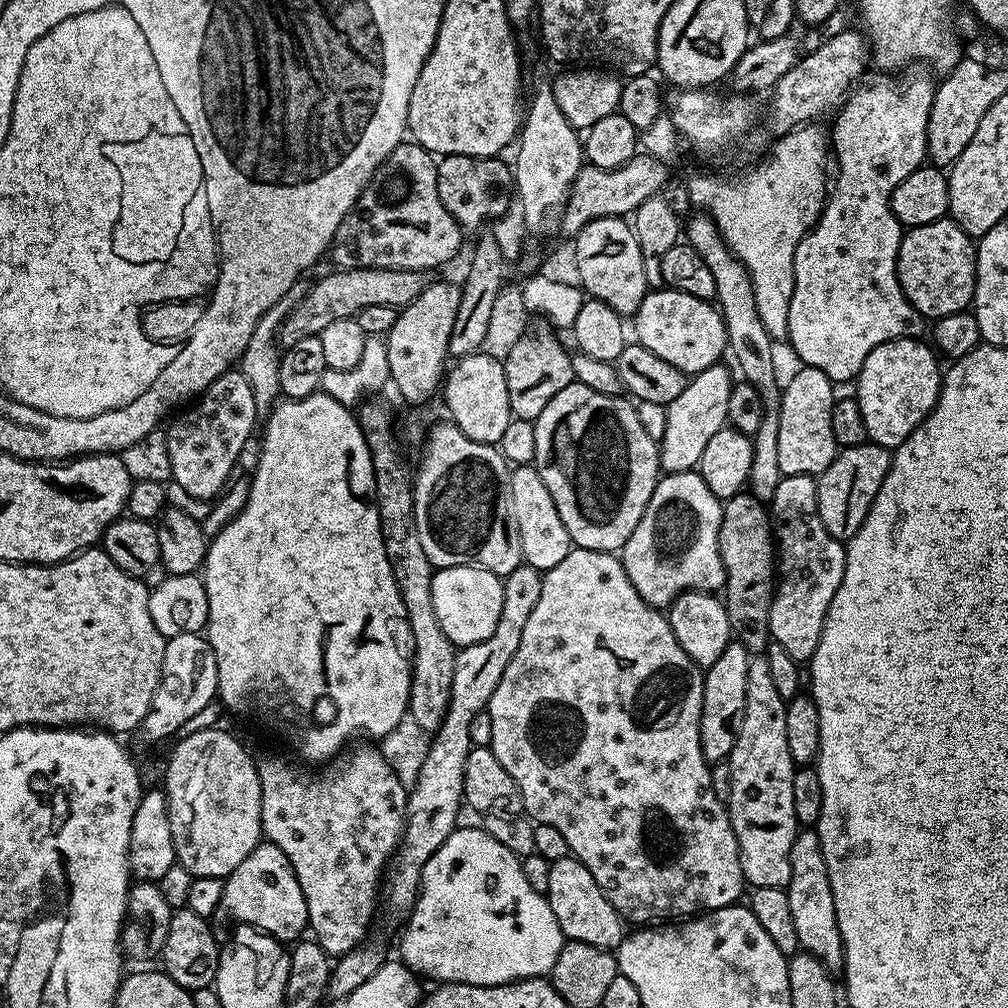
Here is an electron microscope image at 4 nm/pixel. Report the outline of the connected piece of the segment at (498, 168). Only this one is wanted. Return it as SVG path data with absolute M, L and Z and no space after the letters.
M445 156L436 164L438 198L442 198L442 206L450 210L461 229L483 229L484 220L495 221L508 211L508 195L514 192L513 169L502 161L487 156Z

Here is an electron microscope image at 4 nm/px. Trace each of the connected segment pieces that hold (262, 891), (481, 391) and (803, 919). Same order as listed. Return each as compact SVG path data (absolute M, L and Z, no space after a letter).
M261 842L248 855L246 862L224 880L222 908L234 919L269 932L276 940L299 941L309 927L306 898L294 874L294 866L290 866L286 854L282 854L278 846L267 842Z
M481 350L473 352L471 356L459 357L453 364L456 365L447 369L446 379L442 384L444 404L452 415L449 416L451 423L459 426L466 438L474 438L474 442L499 445L506 426L510 426L514 418L510 410L510 394L506 394L503 363Z
M801 831L791 841L786 857L786 868L790 873L790 879L786 884L786 891L790 898L790 914L794 917L794 930L798 930L801 949L812 956L817 956L829 970L843 969L844 943L836 921L834 894L830 886L826 862L815 831Z

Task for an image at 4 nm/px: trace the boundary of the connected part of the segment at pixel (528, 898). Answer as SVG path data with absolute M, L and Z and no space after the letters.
M480 826L464 827L454 829L422 870L420 897L407 917L408 929L400 940L399 959L421 977L429 976L435 982L446 984L473 984L485 988L547 977L566 942L558 918L554 918L554 910L550 910L547 895L526 882L521 857L506 850L498 838Z

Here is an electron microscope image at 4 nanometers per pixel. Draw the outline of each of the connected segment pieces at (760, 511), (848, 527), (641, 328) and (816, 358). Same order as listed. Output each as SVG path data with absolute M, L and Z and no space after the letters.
M747 490L735 492L730 499L723 501L718 550L724 563L722 599L730 618L733 637L750 654L767 653L774 591L774 533L765 501L754 498Z
M865 442L837 451L830 466L815 477L818 514L822 518L822 526L826 526L832 537L841 542L852 539L868 517L874 498L878 498L878 490L882 490L882 482L891 469L892 452L881 444Z
M667 286L649 290L644 295L634 317L635 339L650 354L670 362L685 374L695 374L721 361L720 355L728 348L728 331L724 328L724 317L715 303L694 298L694 294L679 292Z
M912 76L909 80L902 81L901 84L895 84L892 80L872 80L869 84L863 84L861 83L839 105L840 113L837 114L836 121L832 124L832 132L830 128L830 148L831 151L836 151L836 181L833 184L831 181L830 191L824 201L824 209L821 210L820 217L816 219L815 226L800 239L794 250L794 294L788 299L786 331L788 331L788 340L792 343L797 358L800 359L799 363L822 370L822 374L826 374L834 382L855 381L862 370L862 362L866 362L866 354L870 354L870 350L874 350L874 346L882 346L882 342L901 340L903 336L919 337L924 324L926 328L925 317L921 316L915 306L906 298L896 273L896 259L900 249L902 226L896 215L892 213L892 191L898 186L898 182L902 182L902 178L910 178L910 174L914 174L914 170L925 163L928 155L928 115L932 105L934 84L924 76Z

